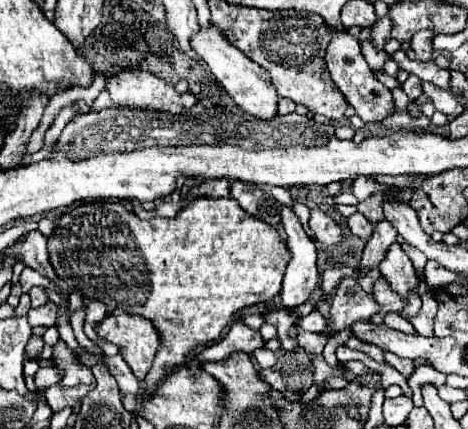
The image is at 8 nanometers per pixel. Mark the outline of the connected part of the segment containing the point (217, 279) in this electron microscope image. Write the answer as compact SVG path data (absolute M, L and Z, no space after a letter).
M197 199L173 219L155 217L141 221L121 203L97 201L71 209L65 213L55 229L55 239L47 241L49 257L55 273L85 297L105 303L109 309L133 313L149 319L159 331L161 347L153 361L143 389L153 391L173 367L185 363L187 355L211 339L217 339L229 325L231 317L255 303L263 303L279 295L285 267L291 259L287 245L279 231L249 215L235 199Z

